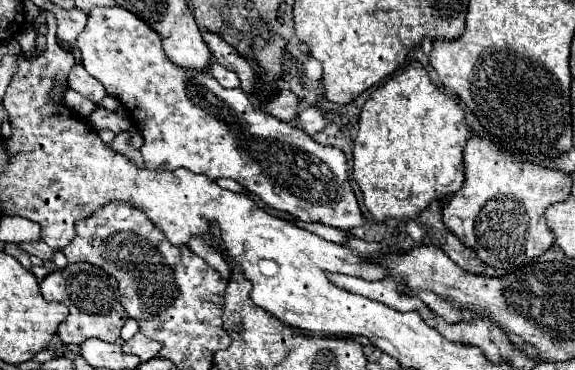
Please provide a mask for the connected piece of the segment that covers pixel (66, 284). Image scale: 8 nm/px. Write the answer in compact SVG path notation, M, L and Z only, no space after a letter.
M87 262L67 264L63 270L55 270L43 278L41 294L45 300L63 302L69 308L69 316L59 324L59 338L65 344L81 344L89 338L99 338L103 342L115 342L123 324L127 322L127 314L119 304L117 280L109 276L99 266Z

